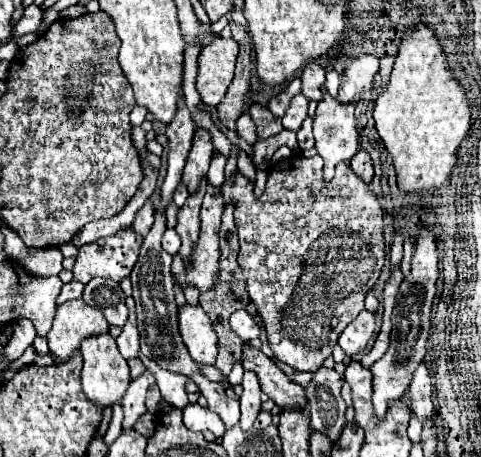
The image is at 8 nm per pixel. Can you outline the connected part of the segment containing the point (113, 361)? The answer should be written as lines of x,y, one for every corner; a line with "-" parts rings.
106,332
106,334
96,334
96,336
88,336
82,340
80,344
80,354
84,356
84,368
82,368
82,388
84,394
98,402
100,406
112,406
114,402
118,402
130,384
130,372
128,372
128,364
122,358
122,354
118,352
116,340

